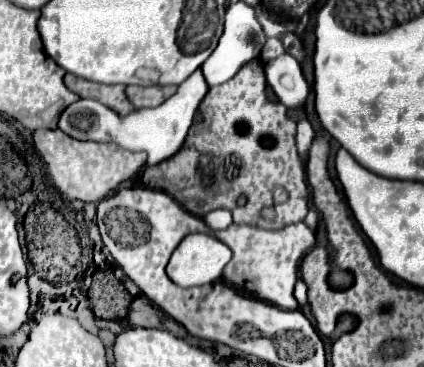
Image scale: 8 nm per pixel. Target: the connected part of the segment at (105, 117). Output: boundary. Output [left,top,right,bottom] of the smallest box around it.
[58,71,208,166]

